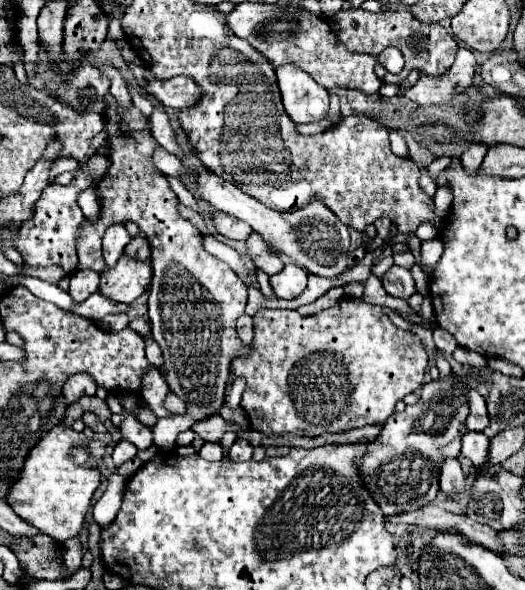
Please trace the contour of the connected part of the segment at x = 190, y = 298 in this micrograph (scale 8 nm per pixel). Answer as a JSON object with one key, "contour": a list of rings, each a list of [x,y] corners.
{"contour":[[[111,95],[105,97],[105,105],[111,165],[101,177],[101,183],[95,187],[101,213],[97,221],[85,219],[83,233],[79,233],[77,269],[93,269],[97,273],[105,271],[107,265],[101,255],[101,237],[114,223],[133,221],[149,239],[153,249],[153,279],[149,291],[151,331],[165,359],[165,381],[169,389],[187,405],[185,415],[159,419],[153,427],[155,445],[159,449],[173,451],[175,439],[181,431],[191,429],[195,421],[207,419],[209,415],[219,413],[223,407],[229,363],[239,355],[241,339],[237,337],[235,323],[245,313],[247,287],[227,263],[215,259],[203,249],[197,227],[179,215],[179,199],[151,159],[153,149],[159,147],[149,129],[151,121],[143,117],[137,107],[121,107]]]}

